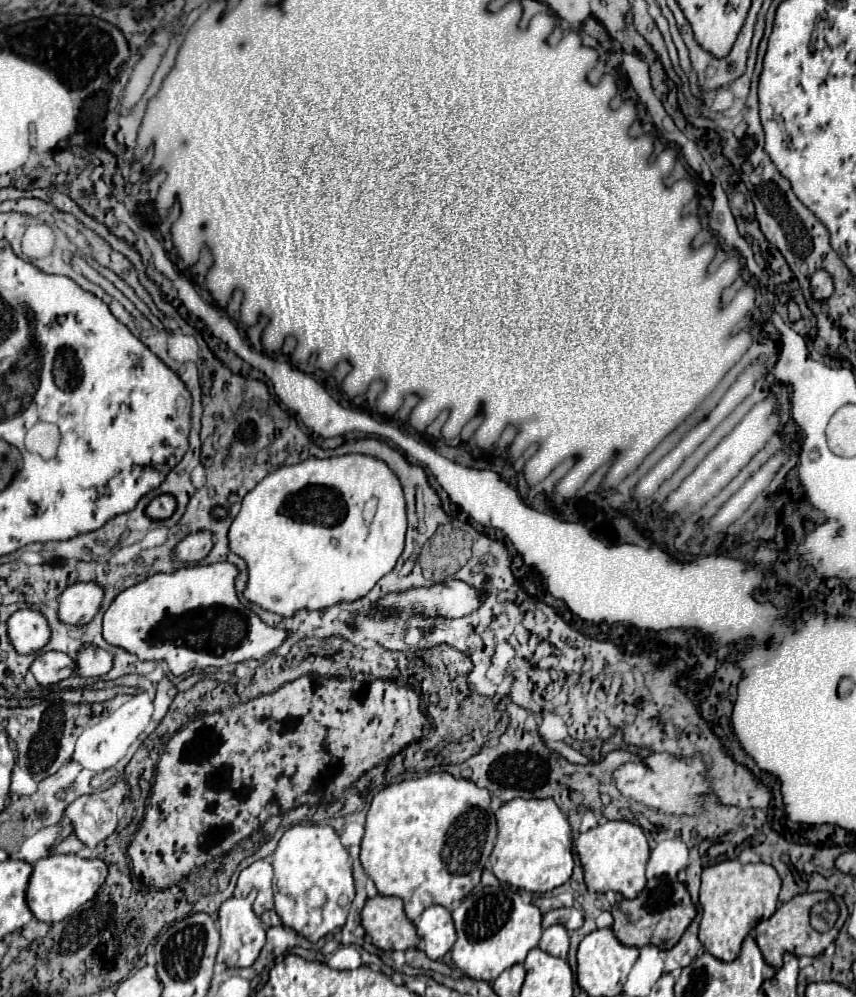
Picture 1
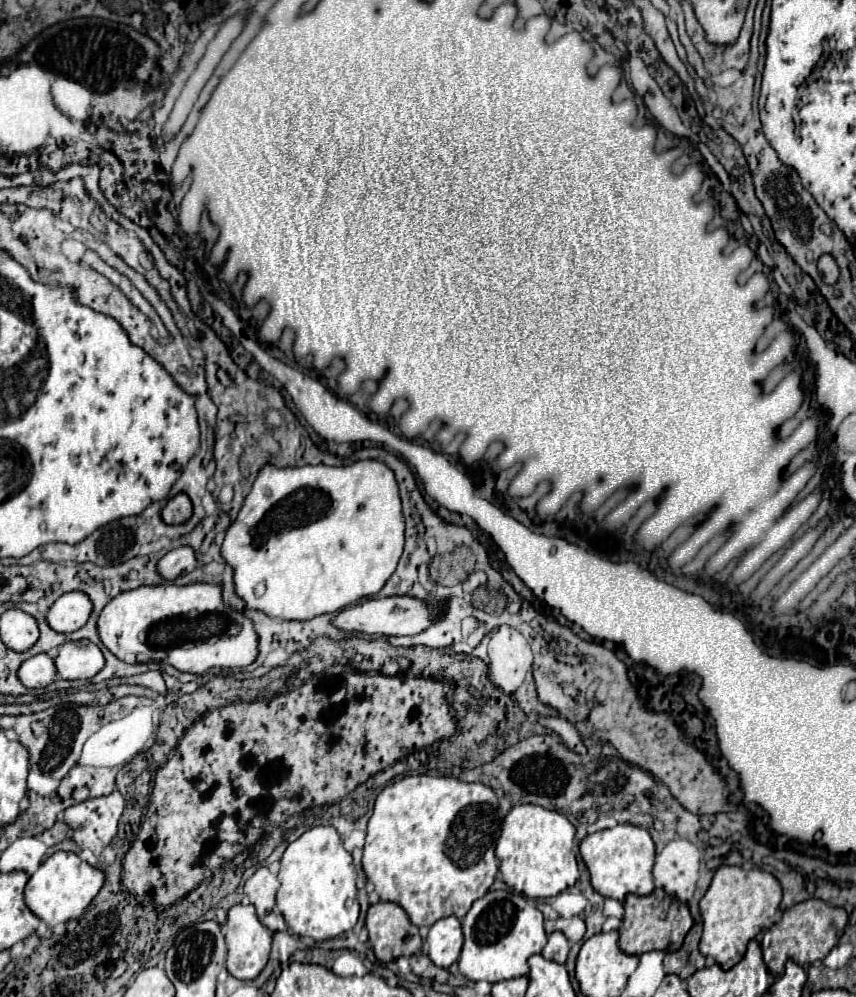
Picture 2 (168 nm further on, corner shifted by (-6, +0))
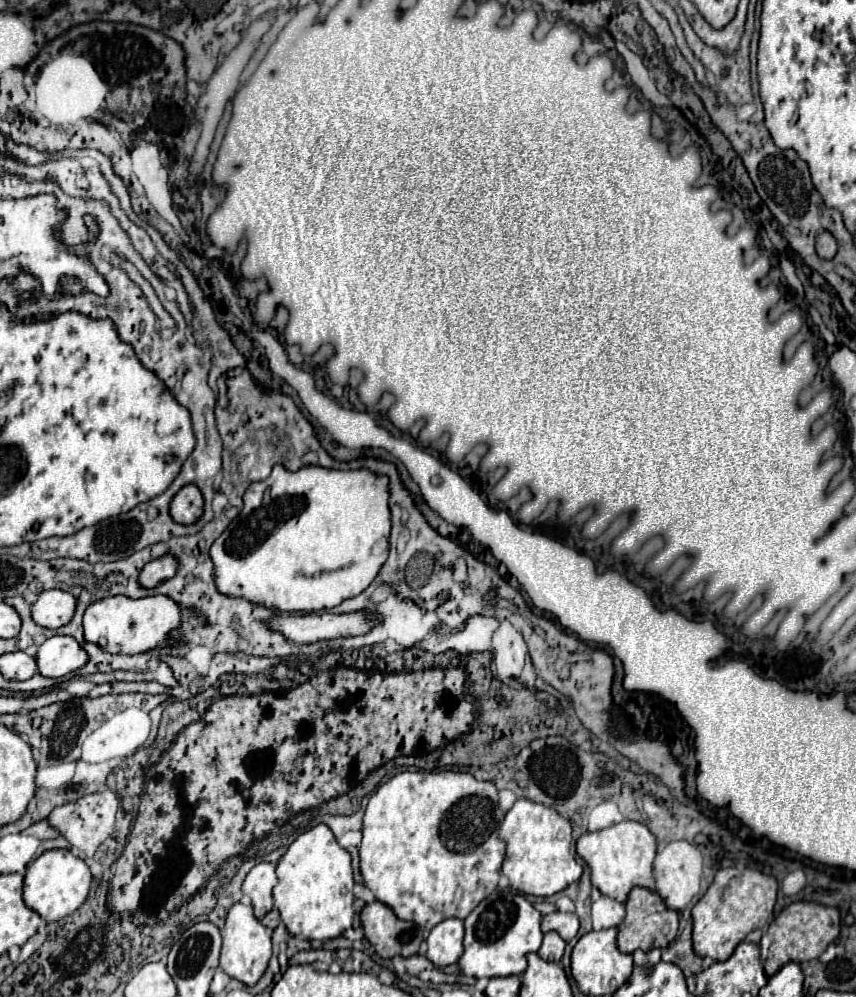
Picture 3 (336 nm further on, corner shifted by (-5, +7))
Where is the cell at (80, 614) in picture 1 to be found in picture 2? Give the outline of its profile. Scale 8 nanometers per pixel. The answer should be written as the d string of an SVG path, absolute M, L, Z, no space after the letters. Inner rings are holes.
M69 592L59 596L47 614L47 624L61 634L79 630L91 614L91 600L83 592Z

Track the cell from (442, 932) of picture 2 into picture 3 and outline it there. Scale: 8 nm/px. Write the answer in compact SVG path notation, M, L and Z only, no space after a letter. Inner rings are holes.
M444 919L440 921L428 935L428 953L426 957L436 965L436 967L446 967L452 965L460 959L464 947L464 921L462 919Z

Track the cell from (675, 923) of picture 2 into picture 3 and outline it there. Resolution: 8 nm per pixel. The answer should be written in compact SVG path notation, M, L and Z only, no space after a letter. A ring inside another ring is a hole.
M634 887L626 901L626 917L618 925L618 949L622 953L634 953L636 949L652 949L652 947L666 947L674 941L678 933L678 911L668 909L664 899L644 887Z

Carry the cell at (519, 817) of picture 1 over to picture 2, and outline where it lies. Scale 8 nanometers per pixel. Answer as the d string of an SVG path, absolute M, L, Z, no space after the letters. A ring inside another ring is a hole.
M535 804L513 806L501 823L497 848L503 882L527 898L551 898L579 880L575 826L559 812Z

